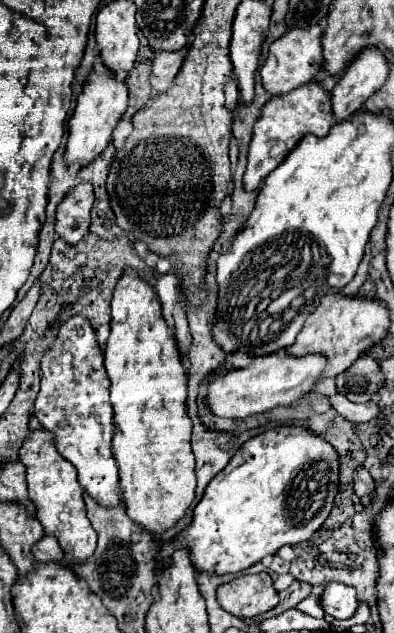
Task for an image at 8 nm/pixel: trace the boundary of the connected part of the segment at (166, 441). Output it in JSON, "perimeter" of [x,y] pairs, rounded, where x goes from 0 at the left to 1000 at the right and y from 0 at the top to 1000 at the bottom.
{"perimeter":[[[312,427],[297,452],[292,452],[292,461],[287,461],[287,477],[282,477],[282,528],[277,528],[277,537],[272,537],[272,550],[266,550],[266,581],[272,581],[272,591],[277,591],[277,600],[282,600],[282,638],[287,638],[287,648],[292,648],[292,689],[287,689],[287,717],[292,717],[292,727],[297,727],[297,736],[302,736],[302,755],[307,755],[307,768],[312,768],[312,787],[317,787],[317,799],[322,799],[322,812],[353,825],[363,834],[373,834],[378,840],[388,844],[409,844],[419,840],[424,834],[444,831],[449,821],[470,812],[470,806],[480,803],[480,796],[490,793],[495,787],[495,724],[490,724],[490,714],[485,714],[485,701],[480,701],[480,692],[485,692],[485,664],[475,657],[475,641],[470,641],[470,626],[475,626],[475,594],[470,594],[470,581],[464,581],[464,572],[459,572],[459,556],[449,550],[449,537],[444,531],[434,528],[429,521],[429,512],[419,509],[414,502],[414,493],[409,493],[409,477],[398,474],[388,455],[378,445],[368,445],[363,439],[353,439],[353,433],[343,427]]]}

